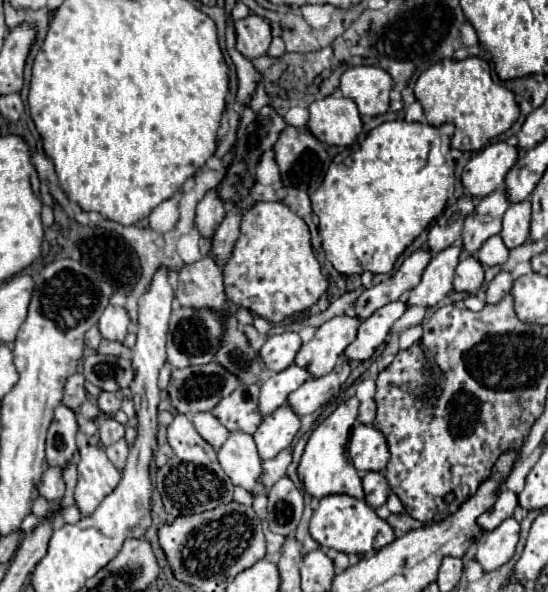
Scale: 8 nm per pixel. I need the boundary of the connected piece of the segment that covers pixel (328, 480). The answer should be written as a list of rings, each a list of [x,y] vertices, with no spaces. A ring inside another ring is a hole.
[[[351,397],[343,401],[323,423],[315,427],[311,433],[301,463],[297,467],[297,475],[303,481],[305,493],[309,493],[315,499],[323,499],[327,495],[351,495],[357,499],[363,499],[363,487],[361,487],[361,477],[357,475],[353,463],[345,457],[347,451],[347,441],[353,429],[353,423],[357,421],[357,409],[359,409],[359,399]]]

